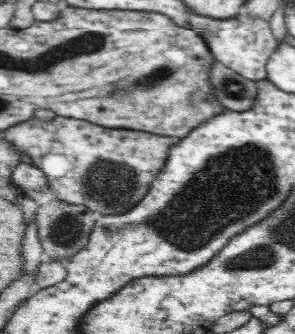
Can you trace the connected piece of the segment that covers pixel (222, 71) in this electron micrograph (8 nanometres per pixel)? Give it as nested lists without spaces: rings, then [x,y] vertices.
[[[214,56],[210,59],[206,79],[209,82],[210,103],[221,110],[247,110],[257,95],[255,82],[229,69]]]

